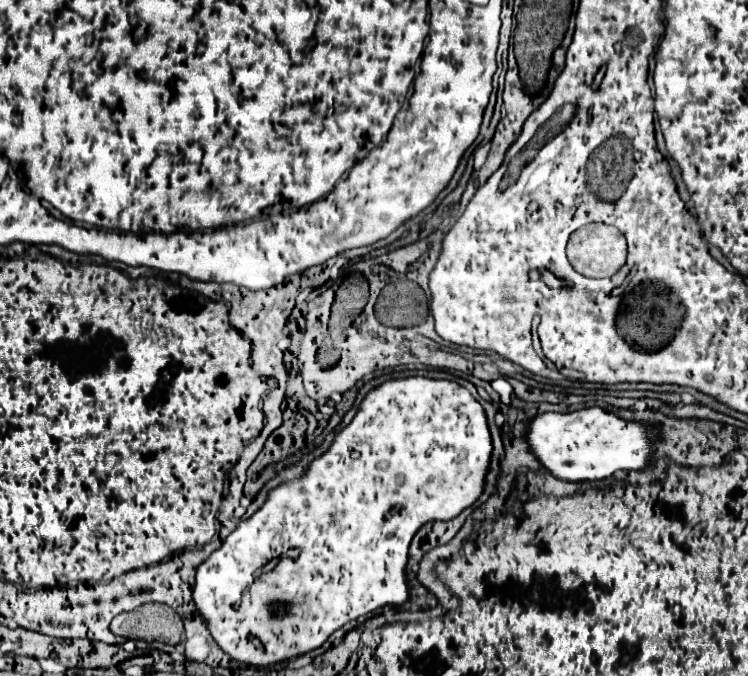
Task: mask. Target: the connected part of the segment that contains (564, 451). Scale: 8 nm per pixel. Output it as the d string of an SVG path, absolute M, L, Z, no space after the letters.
M598 406L576 412L546 412L528 428L528 442L538 460L560 480L604 480L616 470L646 470L656 464L656 444L662 442L658 422L624 420Z

